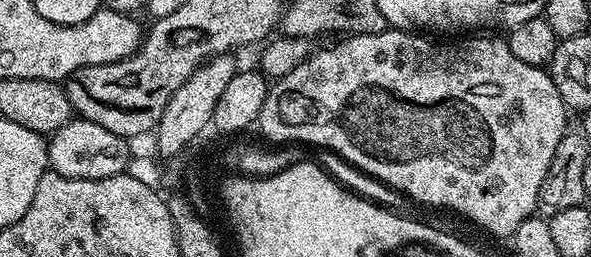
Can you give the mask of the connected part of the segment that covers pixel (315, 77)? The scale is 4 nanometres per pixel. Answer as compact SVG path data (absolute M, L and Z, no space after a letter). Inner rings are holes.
M388 29L381 33L373 33L372 35L353 35L343 37L340 43L335 43L332 47L327 47L324 51L308 54L307 60L301 65L294 67L289 73L285 73L278 80L281 83L319 83L319 103L323 103L323 107L327 107L327 111L331 111L331 115L335 115L335 152L336 156L347 158L355 167L360 167L367 175L372 175L375 179L380 179L383 183L388 183L391 187L396 187L399 191L404 191L411 199L416 199L419 203L428 203L431 207L448 207L451 211L456 211L459 215L464 215L467 219L472 219L479 227L484 227L491 235L507 235L514 236L517 225L521 225L521 221L532 218L536 214L537 208L540 206L539 194L543 188L545 177L549 173L549 165L553 165L553 153L557 153L557 145L561 145L561 137L568 134L567 115L569 116L569 108L561 101L561 93L557 93L557 85L551 80L550 70L542 67L534 67L533 65L525 65L525 61L521 61L513 54L513 49L509 49L506 38L500 39L471 39L475 37L467 37L464 43L434 43L434 38L428 37L423 33L412 33L410 31L397 31Z

